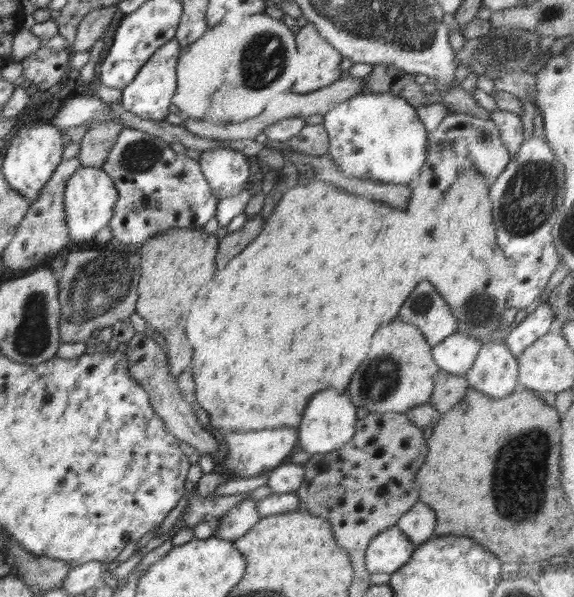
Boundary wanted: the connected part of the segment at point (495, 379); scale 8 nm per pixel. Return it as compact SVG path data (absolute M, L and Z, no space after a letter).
M489 340L481 345L471 370L464 375L471 389L483 392L495 399L507 397L516 389L520 389L517 358L511 355L511 351L509 351L505 344L505 342Z

